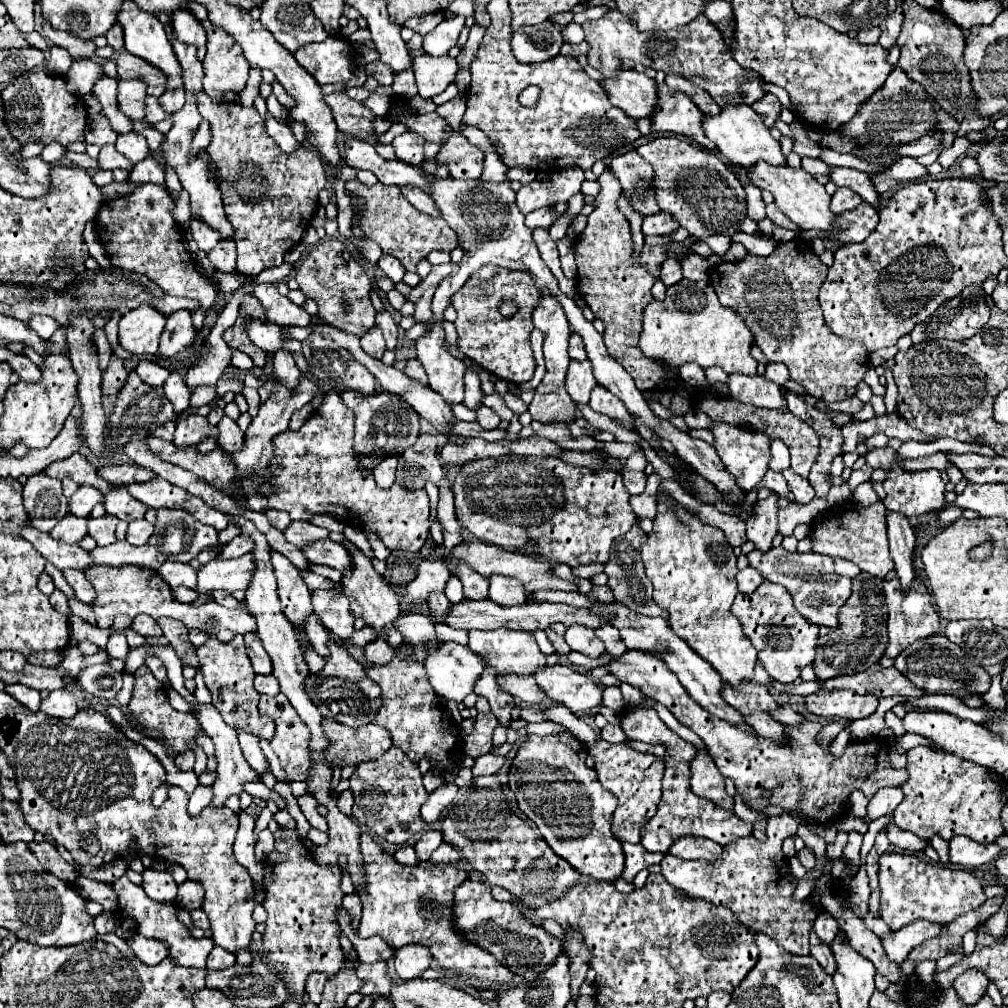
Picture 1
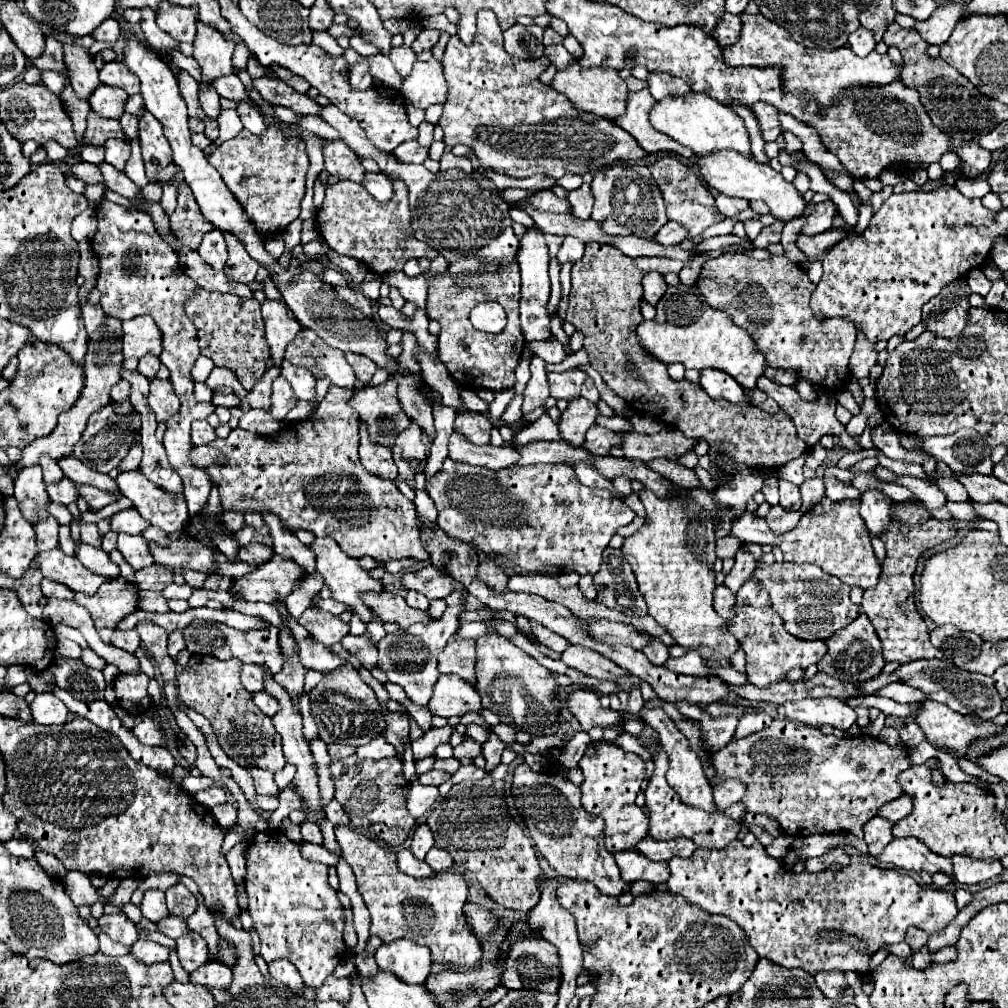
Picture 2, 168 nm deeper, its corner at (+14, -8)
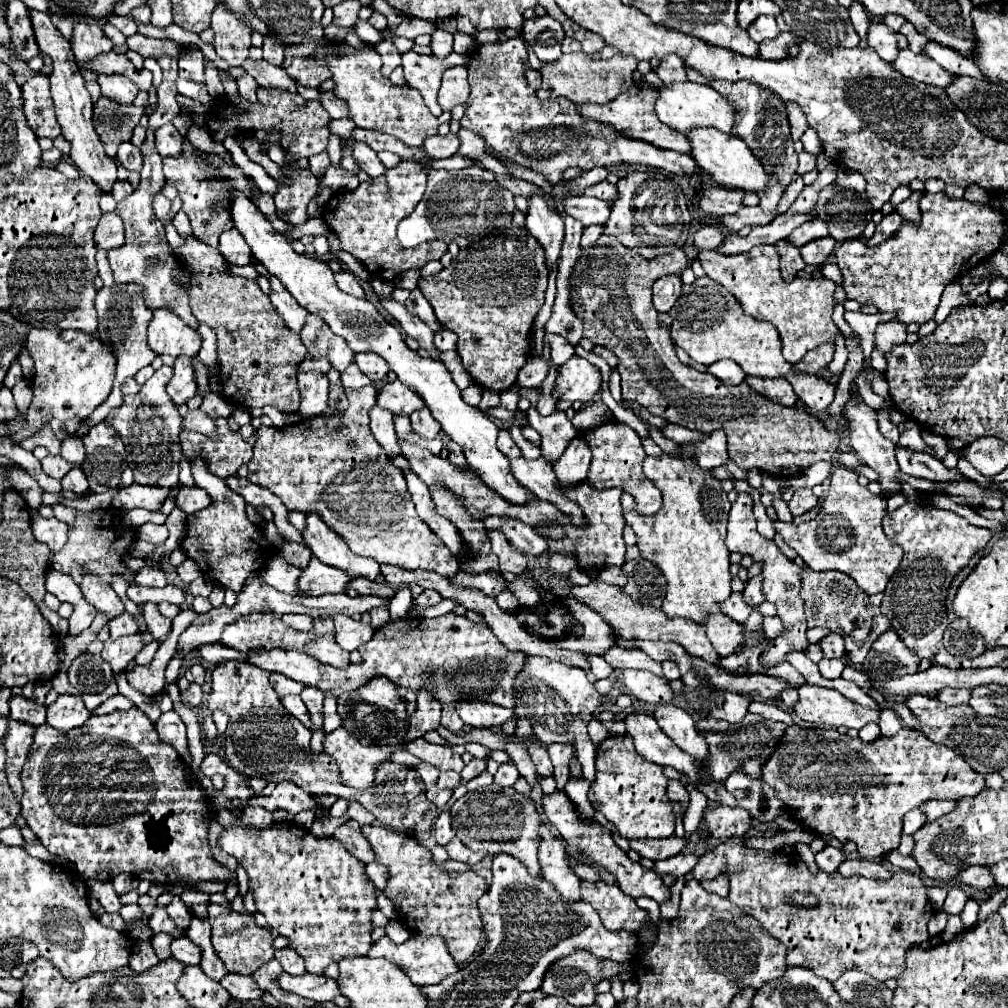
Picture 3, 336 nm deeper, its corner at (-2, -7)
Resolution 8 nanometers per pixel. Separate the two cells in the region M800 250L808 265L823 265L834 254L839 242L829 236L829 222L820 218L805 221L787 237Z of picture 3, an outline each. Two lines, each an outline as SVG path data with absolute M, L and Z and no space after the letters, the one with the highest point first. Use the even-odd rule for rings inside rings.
M813 218L805 221L803 225L792 231L792 234L787 237L787 241L794 243L796 247L800 248L805 243L827 236L829 236L829 222L820 218Z
M832 236L814 239L799 248L800 256L808 265L823 265L834 254L838 244Z

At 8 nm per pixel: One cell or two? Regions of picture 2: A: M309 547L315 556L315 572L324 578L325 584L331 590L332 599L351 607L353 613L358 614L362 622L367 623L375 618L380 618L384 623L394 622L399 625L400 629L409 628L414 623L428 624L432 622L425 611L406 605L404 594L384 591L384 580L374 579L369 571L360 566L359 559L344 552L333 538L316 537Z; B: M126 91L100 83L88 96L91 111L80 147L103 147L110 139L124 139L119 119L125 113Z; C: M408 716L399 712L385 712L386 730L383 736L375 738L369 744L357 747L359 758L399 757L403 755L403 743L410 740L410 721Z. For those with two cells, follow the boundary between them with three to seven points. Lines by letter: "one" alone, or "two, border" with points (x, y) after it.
A: two, border (383, 591), (368, 591), (360, 598), (378, 617)
B: two, border (91, 111), (93, 110), (105, 117), (118, 120)
C: two, border (383, 736), (395, 749), (397, 756)

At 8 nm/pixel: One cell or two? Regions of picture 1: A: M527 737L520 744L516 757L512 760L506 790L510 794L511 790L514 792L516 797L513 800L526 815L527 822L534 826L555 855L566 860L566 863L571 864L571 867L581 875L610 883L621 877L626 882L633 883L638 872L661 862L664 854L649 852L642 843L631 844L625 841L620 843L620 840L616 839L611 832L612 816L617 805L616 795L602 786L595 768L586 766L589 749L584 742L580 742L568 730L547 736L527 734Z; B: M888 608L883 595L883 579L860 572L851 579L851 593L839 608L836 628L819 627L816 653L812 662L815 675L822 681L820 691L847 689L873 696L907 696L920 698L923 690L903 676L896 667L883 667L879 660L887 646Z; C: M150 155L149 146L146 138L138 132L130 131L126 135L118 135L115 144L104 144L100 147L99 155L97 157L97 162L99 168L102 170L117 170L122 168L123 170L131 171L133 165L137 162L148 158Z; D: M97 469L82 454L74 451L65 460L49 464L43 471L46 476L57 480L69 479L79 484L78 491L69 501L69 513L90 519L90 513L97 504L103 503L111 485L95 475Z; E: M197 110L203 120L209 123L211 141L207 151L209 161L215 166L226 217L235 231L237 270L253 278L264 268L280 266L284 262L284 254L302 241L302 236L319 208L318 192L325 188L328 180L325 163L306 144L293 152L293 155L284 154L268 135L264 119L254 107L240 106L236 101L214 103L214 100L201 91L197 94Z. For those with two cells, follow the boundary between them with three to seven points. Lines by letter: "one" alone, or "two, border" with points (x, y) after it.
A: two, border (621, 843), (622, 858), (624, 860), (621, 876)
B: two, border (878, 663), (875, 662), (870, 667), (865, 667), (854, 673), (835, 675), (821, 680)
C: two, border (115, 144), (115, 147), (133, 164)
D: two, border (79, 485), (93, 485), (103, 495)
E: one

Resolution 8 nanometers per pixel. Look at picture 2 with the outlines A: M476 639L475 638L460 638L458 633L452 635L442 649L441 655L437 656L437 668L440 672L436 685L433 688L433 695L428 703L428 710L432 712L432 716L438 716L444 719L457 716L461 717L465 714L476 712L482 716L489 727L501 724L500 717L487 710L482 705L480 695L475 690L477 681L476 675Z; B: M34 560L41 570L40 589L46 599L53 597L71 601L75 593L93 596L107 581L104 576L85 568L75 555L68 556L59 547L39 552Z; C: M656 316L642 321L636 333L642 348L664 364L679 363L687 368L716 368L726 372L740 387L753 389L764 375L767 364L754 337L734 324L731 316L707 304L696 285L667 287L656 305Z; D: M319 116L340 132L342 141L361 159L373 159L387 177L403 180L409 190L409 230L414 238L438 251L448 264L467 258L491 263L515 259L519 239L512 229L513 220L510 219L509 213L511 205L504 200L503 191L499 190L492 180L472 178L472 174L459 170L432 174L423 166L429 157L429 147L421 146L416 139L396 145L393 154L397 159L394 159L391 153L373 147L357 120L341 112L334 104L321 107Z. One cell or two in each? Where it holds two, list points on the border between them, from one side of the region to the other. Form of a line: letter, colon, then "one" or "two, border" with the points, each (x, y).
A: two, border (441, 675), (444, 673), (454, 673), (474, 686)
B: two, border (43, 578), (62, 583), (75, 592)
C: one
D: two, border (396, 159), (409, 162), (422, 164)

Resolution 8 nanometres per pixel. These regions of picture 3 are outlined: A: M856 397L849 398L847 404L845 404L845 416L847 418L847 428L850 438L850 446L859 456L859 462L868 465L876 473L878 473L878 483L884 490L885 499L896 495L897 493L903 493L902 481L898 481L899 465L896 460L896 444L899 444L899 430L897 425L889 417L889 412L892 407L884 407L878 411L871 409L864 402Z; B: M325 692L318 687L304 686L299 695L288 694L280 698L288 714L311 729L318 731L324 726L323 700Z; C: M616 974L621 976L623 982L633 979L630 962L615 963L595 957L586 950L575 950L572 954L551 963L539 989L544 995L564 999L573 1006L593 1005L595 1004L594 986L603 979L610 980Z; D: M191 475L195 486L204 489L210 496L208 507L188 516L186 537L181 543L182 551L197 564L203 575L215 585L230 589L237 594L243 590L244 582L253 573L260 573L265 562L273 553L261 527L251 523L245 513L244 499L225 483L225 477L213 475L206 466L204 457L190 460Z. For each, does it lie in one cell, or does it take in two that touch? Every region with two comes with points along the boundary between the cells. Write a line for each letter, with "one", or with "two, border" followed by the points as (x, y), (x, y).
A: two, border (878, 411), (876, 422), (879, 432), (895, 444)
B: two, border (299, 694), (307, 708), (310, 727)
C: one
D: one

